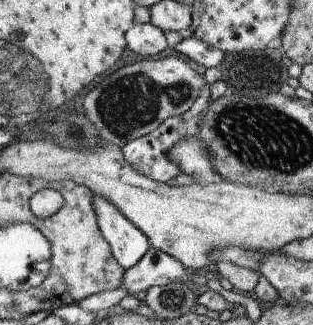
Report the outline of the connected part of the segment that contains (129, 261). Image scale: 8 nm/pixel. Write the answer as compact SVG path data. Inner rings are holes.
M92 193L90 203L92 203L92 213L96 215L96 225L104 241L108 242L116 263L124 270L134 267L150 247L144 233L134 227L104 197Z

